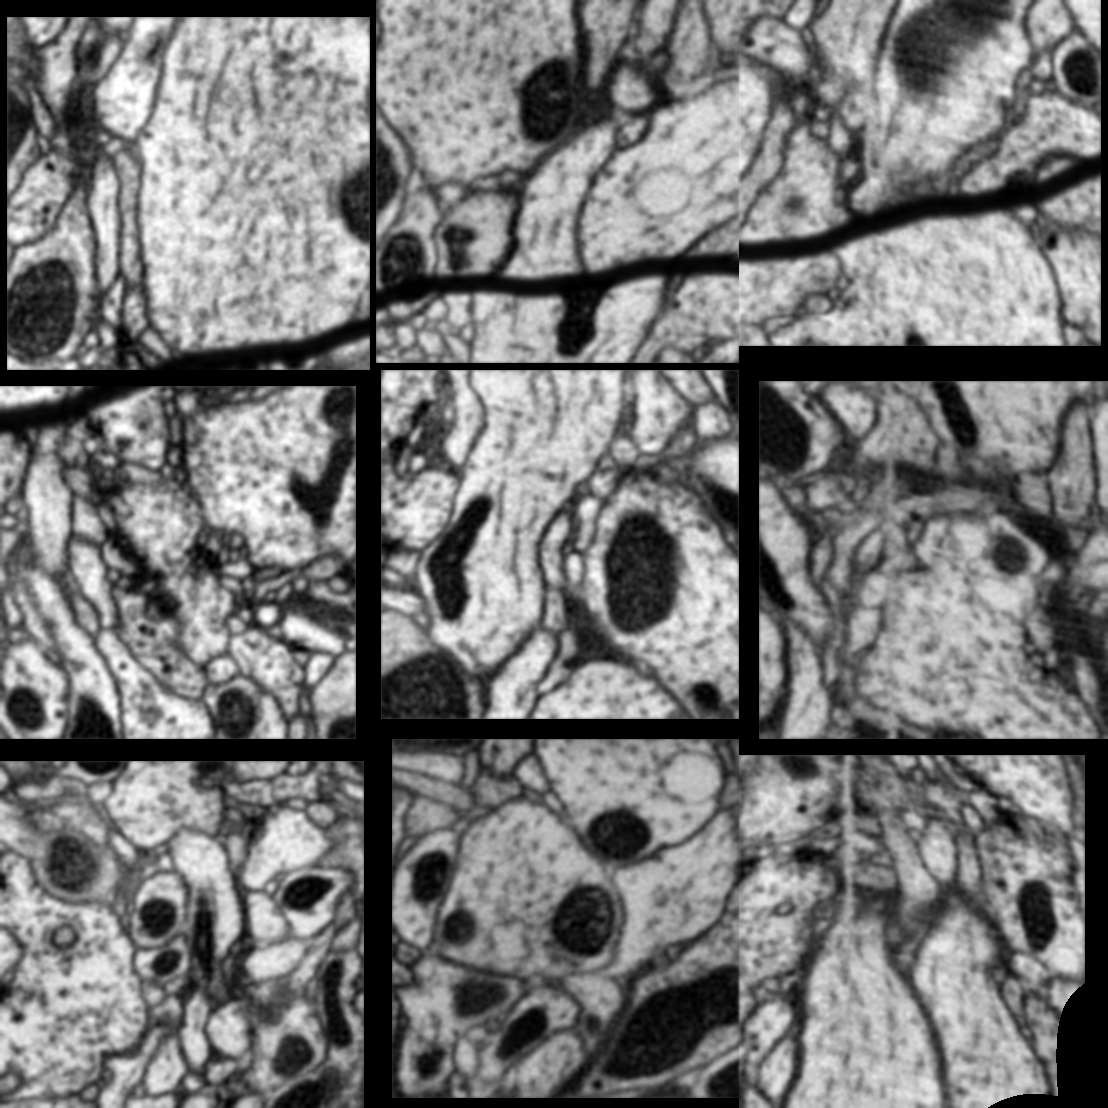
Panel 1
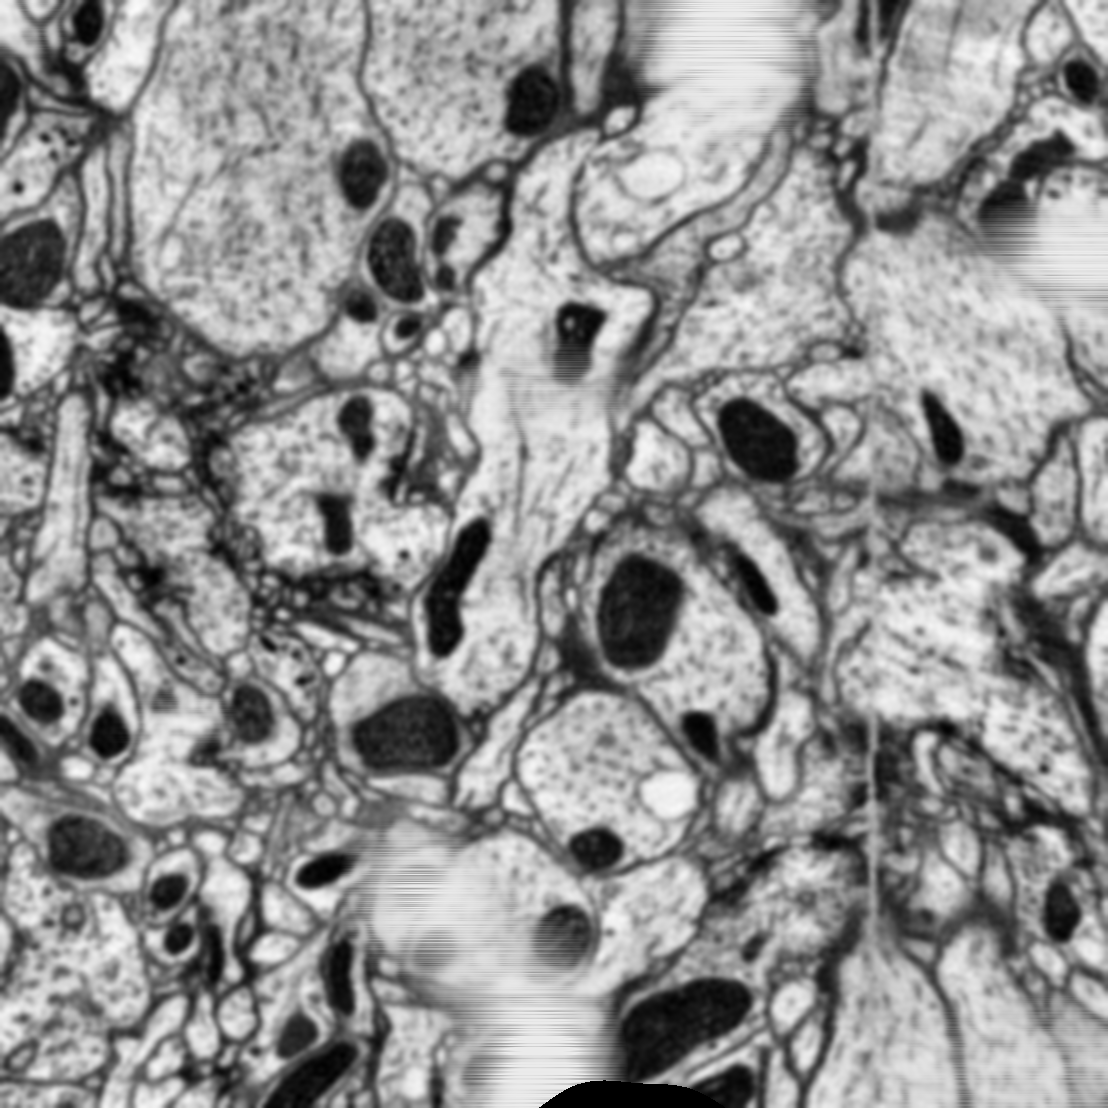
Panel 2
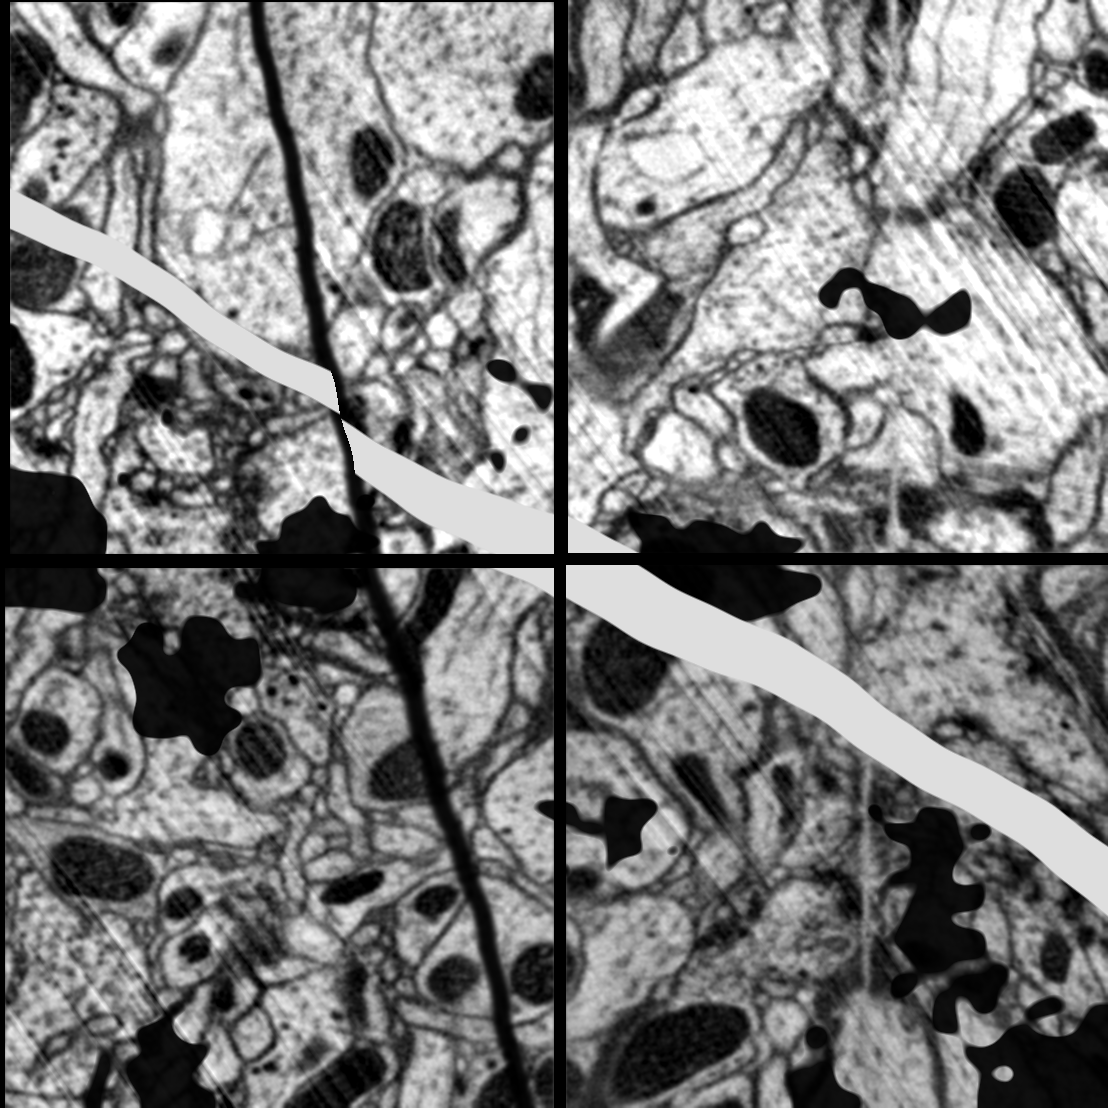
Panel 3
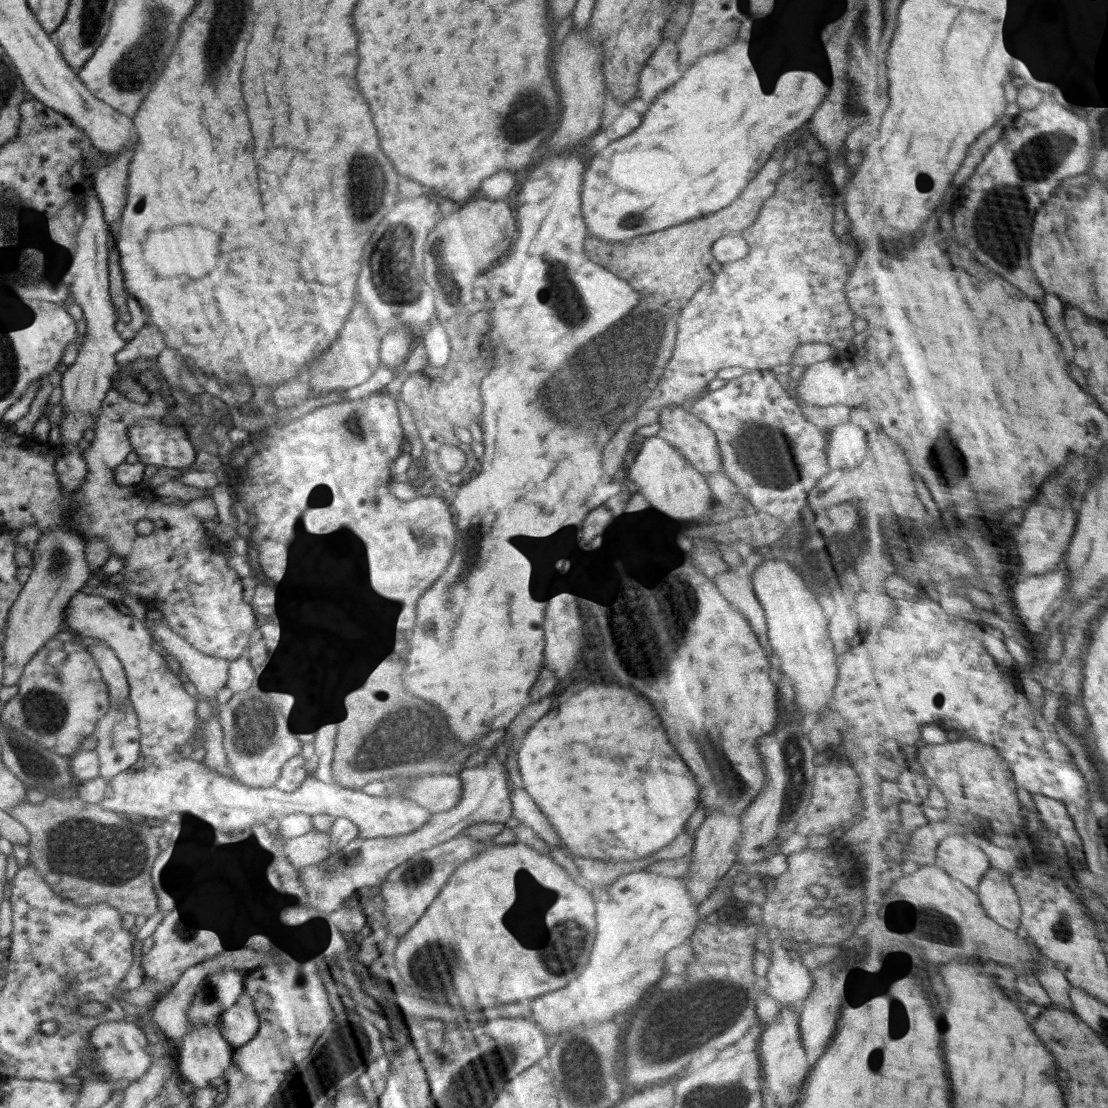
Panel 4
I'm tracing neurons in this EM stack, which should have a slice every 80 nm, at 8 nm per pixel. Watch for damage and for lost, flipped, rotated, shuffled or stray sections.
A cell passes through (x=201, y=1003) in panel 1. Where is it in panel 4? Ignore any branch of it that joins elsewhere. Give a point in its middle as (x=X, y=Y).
(x=204, y=1055)

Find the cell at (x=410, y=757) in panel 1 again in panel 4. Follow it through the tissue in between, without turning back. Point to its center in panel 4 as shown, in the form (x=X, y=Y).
(x=436, y=793)

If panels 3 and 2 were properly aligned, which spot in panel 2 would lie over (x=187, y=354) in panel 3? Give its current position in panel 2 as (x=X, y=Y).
(x=167, y=347)

